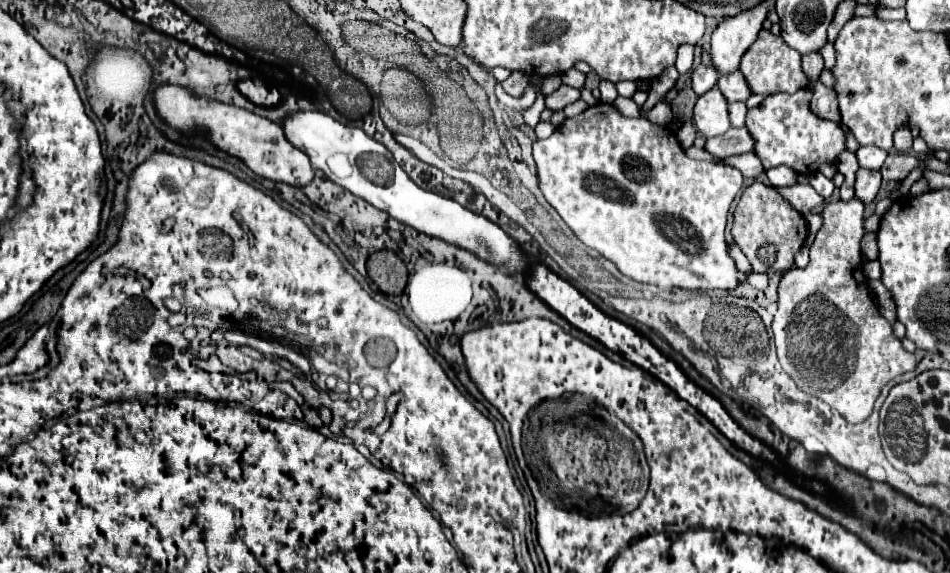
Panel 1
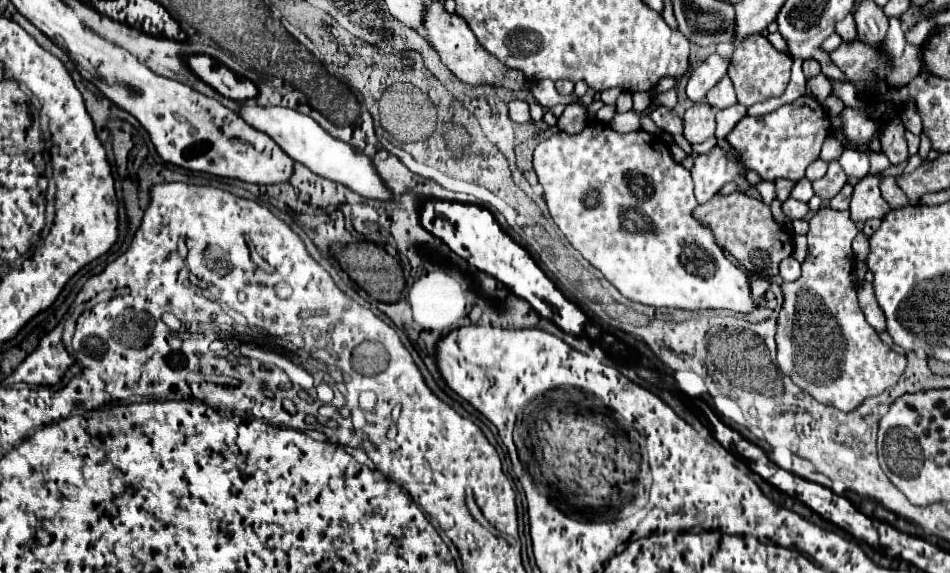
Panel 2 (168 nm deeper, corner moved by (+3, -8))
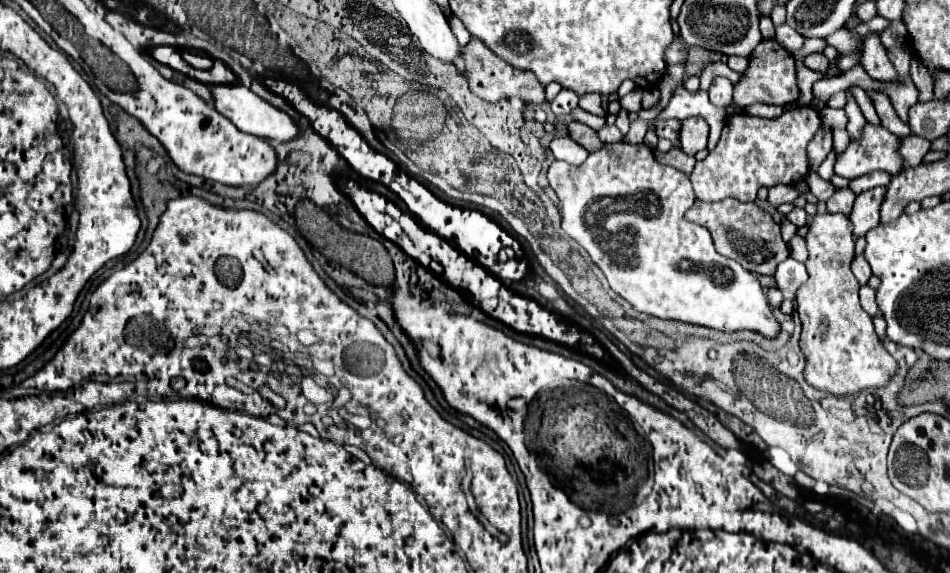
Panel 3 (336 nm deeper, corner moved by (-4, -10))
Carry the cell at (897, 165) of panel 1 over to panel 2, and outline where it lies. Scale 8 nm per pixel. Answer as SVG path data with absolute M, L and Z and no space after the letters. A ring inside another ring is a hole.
M883 178L881 180L881 194L887 200L887 204L895 210L909 204L909 198L903 194L903 190L895 184L895 178Z

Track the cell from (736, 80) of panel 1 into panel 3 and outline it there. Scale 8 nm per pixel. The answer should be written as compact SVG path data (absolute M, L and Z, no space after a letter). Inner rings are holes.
M716 78L708 90L710 102L720 108L730 108L732 106L732 90L734 90L734 84L728 78Z

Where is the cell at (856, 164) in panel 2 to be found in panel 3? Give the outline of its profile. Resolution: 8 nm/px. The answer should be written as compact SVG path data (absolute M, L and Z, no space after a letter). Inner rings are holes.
M866 124L864 138L850 142L844 154L836 158L834 172L844 178L860 178L874 170L886 170L890 174L900 172L900 158L896 154L896 146L890 134L882 126Z

